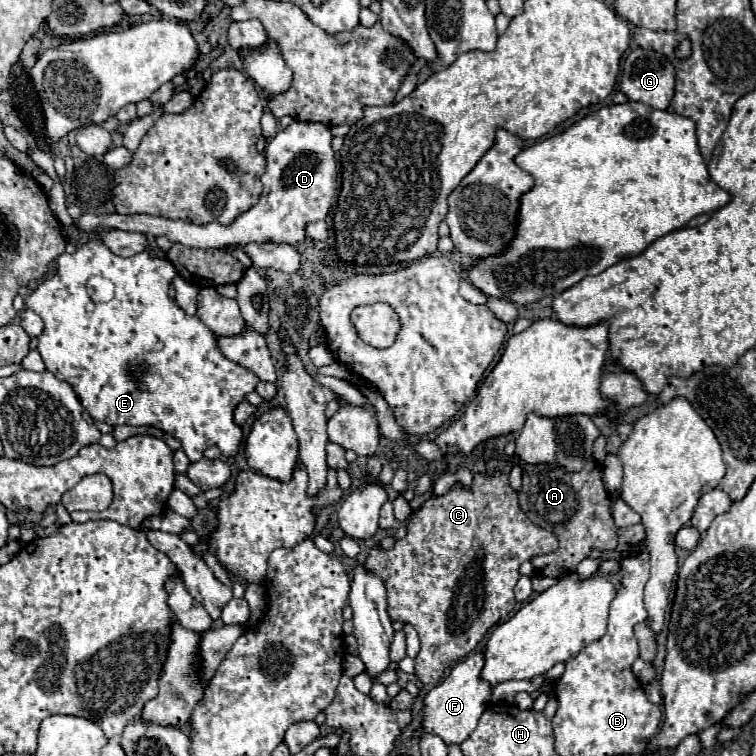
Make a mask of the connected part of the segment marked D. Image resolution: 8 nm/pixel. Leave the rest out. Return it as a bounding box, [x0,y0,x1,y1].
[76,120,340,250]

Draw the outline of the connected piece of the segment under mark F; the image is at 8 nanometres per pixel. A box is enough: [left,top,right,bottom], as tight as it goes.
[420,648,492,744]

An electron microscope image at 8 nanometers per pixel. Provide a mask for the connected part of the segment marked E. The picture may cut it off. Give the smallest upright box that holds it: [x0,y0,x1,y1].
[26,240,258,462]

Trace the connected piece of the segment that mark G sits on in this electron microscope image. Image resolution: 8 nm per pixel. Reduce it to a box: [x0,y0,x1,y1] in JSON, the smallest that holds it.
[620,48,676,110]

